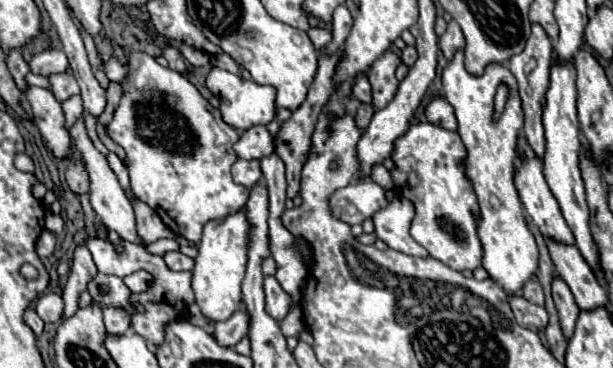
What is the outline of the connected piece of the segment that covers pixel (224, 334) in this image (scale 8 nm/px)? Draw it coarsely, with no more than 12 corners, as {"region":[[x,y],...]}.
{"region":[[239,308],[215,324],[219,346],[231,348],[247,334],[249,316]]}

